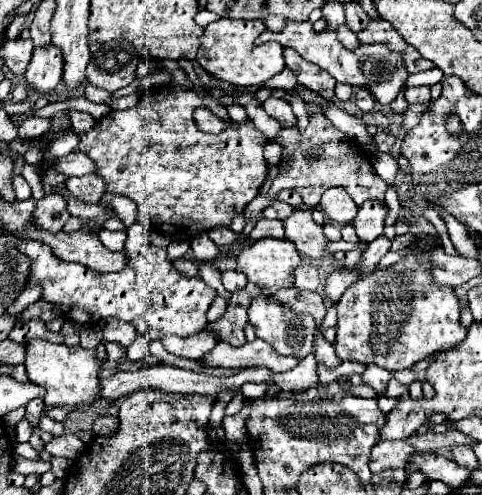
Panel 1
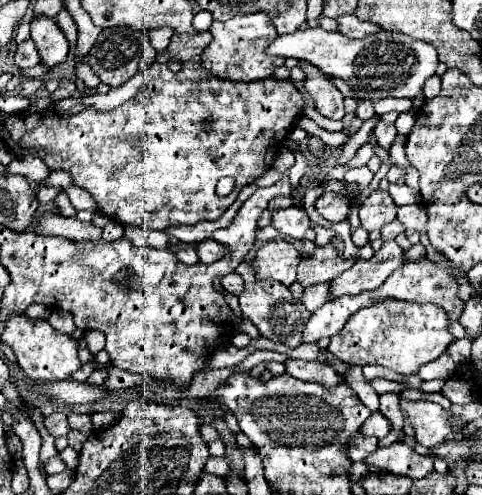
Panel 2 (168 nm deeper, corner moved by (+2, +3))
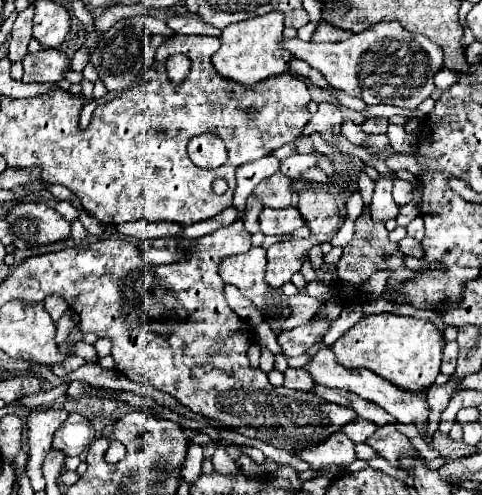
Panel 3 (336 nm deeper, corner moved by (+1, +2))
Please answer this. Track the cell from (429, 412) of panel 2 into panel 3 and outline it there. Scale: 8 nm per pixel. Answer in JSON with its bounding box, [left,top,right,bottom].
[304,347,428,435]

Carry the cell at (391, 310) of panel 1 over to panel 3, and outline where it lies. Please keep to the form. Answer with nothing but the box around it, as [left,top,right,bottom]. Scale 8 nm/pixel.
[332,313,442,393]

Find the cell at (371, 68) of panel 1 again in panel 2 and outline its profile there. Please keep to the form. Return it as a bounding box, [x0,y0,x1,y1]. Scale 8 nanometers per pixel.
[267,26,437,100]

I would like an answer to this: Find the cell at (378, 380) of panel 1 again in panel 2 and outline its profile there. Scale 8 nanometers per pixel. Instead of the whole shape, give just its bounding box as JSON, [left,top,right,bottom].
[379,392,403,446]

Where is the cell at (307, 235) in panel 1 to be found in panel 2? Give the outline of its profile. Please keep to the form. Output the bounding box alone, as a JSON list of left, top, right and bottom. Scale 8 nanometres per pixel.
[271,206,311,240]

